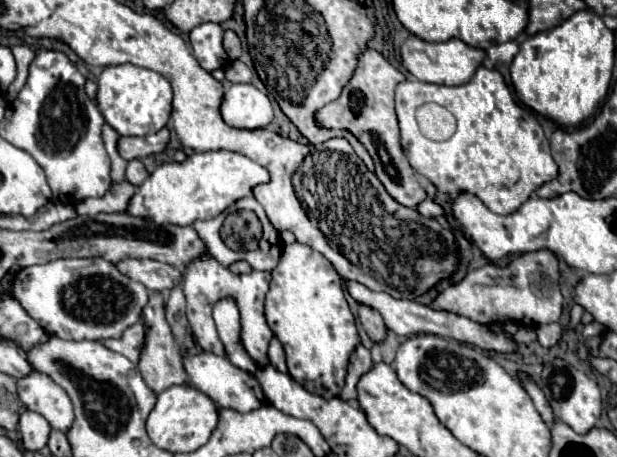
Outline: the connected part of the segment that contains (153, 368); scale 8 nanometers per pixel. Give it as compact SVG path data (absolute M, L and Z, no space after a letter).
M153 292L149 296L149 304L143 308L143 320L145 320L145 326L147 326L147 338L145 338L145 346L143 346L143 352L141 352L141 360L139 360L139 372L143 376L143 380L147 382L147 386L159 394L163 392L165 388L169 386L175 386L175 384L189 384L187 380L187 374L185 374L185 368L181 364L181 352L171 336L171 328L165 320L165 304L163 304L163 298L161 294Z

